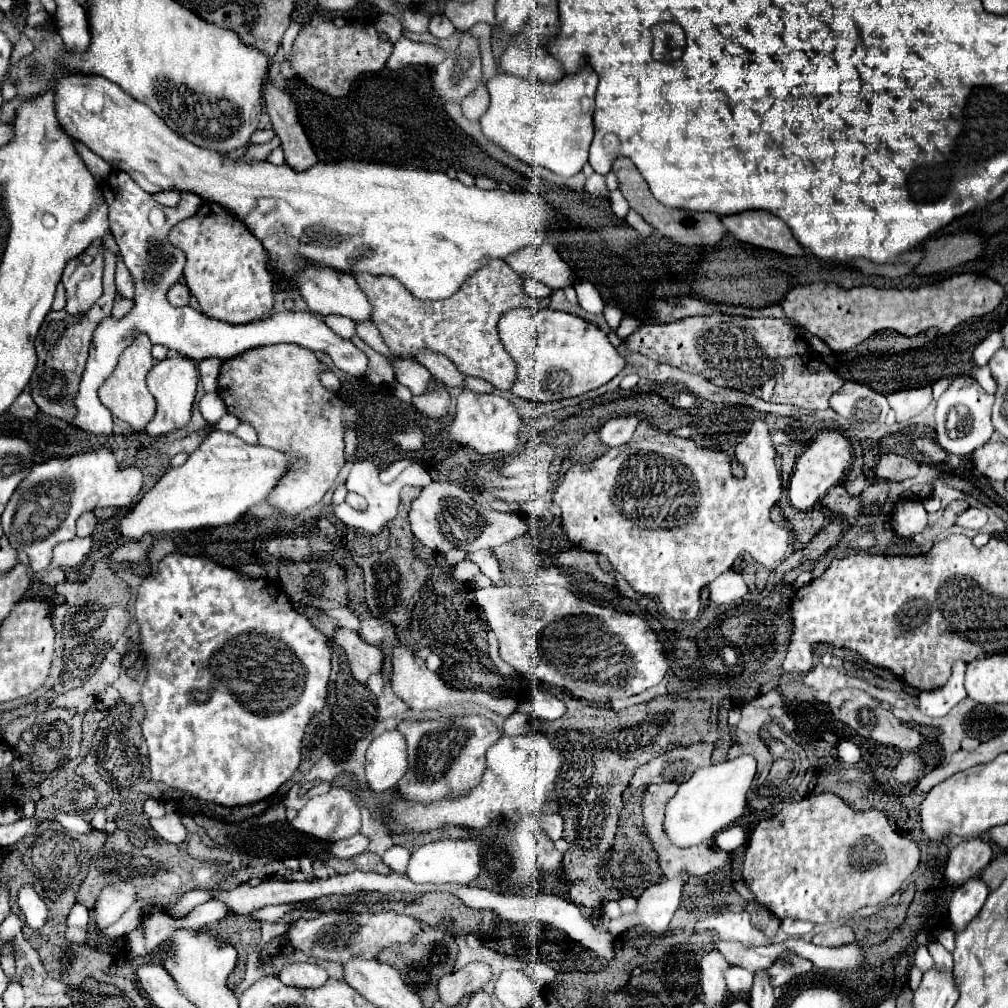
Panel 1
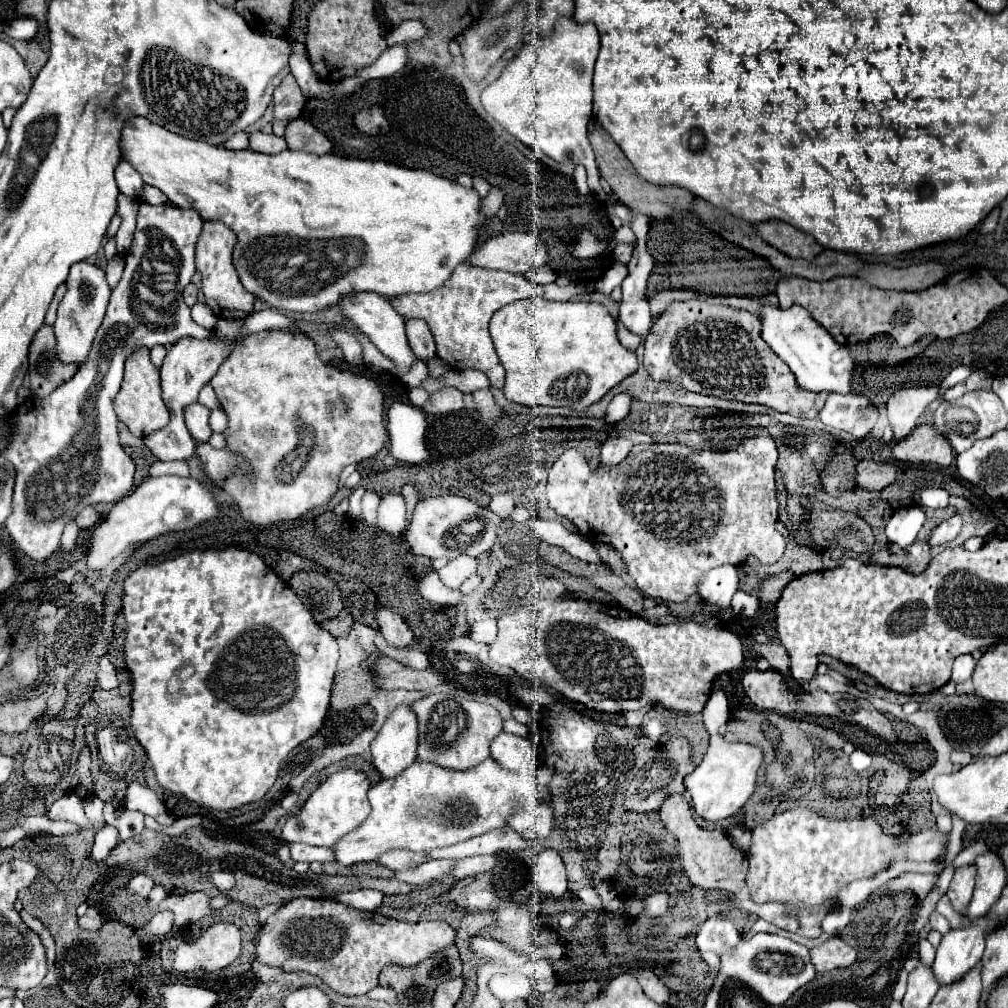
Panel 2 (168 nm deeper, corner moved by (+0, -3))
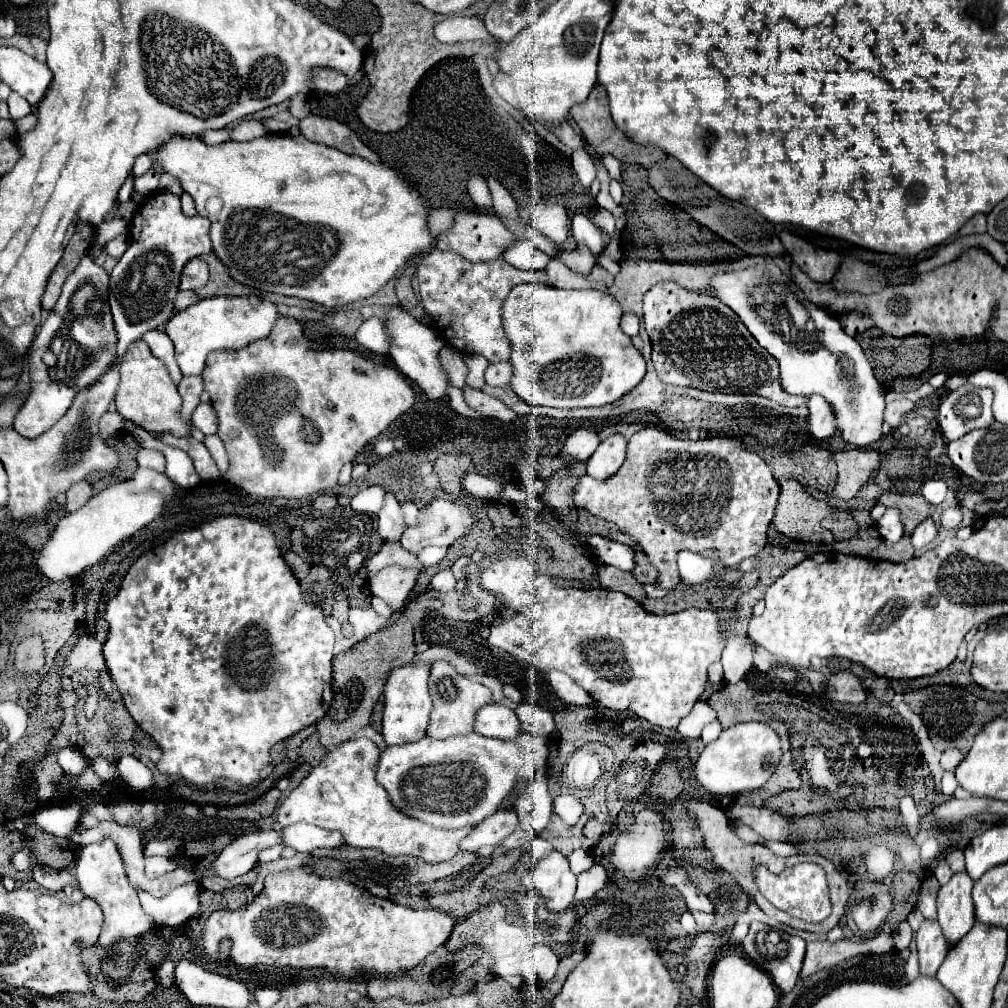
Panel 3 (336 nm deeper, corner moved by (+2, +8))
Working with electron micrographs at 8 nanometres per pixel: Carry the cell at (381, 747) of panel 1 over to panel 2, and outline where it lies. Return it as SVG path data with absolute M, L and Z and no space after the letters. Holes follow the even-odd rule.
M400 705L372 741L372 763L382 777L394 777L416 759L418 717L412 705Z

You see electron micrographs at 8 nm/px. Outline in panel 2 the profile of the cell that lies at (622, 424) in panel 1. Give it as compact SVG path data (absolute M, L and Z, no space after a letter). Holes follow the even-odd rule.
M612 437L612 439L604 441L602 451L600 451L600 467L610 469L610 467L622 463L624 457L628 455L628 451L632 449L632 445L634 443L624 437Z

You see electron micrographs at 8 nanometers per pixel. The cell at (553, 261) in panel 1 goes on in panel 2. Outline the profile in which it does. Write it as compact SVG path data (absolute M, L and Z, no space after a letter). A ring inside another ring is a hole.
M500 233L488 237L480 247L476 247L468 261L474 267L524 275L530 267L548 261L548 247L530 233Z

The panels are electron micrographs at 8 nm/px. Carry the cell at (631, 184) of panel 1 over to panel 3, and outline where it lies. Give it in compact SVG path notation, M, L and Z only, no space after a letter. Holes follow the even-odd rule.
M596 84L586 100L586 104L580 104L580 106L574 106L572 108L572 118L576 120L582 136L586 138L586 142L596 150L596 154L600 154L600 158L604 158L606 154L614 156L622 166L640 166L644 170L652 168L652 164L660 164L666 160L666 154L660 150L660 148L654 148L654 146L636 146L634 142L630 142L626 138L626 134L622 130L616 128L614 120L610 118L610 110L608 110L608 98L606 98L606 92L600 84Z

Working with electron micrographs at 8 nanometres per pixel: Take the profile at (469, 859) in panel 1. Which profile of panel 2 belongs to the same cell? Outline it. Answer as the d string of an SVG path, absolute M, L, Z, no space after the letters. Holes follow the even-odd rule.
M480 855L480 857L468 857L462 861L456 861L456 867L452 869L450 877L454 879L466 879L470 875L478 875L484 873L488 869L492 869L498 863L496 855Z

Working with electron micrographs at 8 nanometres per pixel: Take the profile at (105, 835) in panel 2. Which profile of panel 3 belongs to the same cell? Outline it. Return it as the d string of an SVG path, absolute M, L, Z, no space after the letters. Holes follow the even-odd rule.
M102 838L100 842L82 846L80 850L80 858L76 864L76 878L80 882L80 890L84 896L96 900L104 912L104 924L102 924L102 932L98 938L98 944L102 948L126 940L126 938L136 938L142 936L146 932L150 932L156 922L142 910L136 892L132 890L126 874L124 874L124 866L122 866L122 858L116 850L114 840L110 838Z

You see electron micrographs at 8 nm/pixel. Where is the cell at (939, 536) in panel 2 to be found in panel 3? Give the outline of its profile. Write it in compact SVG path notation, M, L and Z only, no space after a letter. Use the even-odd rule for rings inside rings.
M926 518L922 524L916 526L914 534L912 534L912 544L916 550L922 550L926 548L938 534L938 528L936 528L936 522L934 518Z

